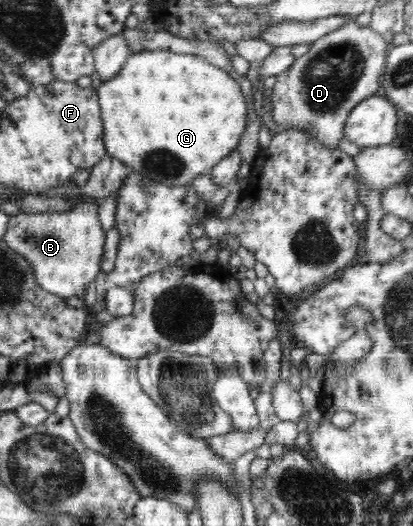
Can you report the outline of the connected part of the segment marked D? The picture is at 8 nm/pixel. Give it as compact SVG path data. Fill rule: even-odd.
M348 21L346 25L326 33L324 37L310 43L310 49L281 74L272 90L271 102L273 105L273 118L282 130L296 129L308 132L312 138L318 139L322 144L338 148L338 142L345 137L345 124L348 121L353 107L380 93L379 79L386 67L388 55L388 41L384 36L374 31L370 26L360 26L356 21Z

